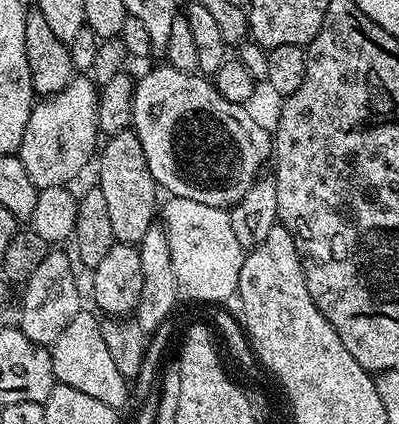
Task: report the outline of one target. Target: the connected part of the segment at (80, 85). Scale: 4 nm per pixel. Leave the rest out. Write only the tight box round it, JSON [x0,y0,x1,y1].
[18,75,101,190]

